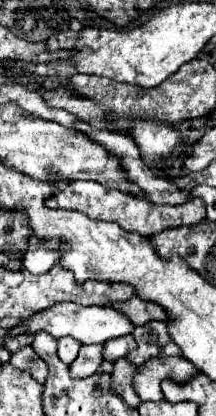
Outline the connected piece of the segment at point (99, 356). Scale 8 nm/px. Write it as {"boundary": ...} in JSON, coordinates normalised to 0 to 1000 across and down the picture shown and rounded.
{"boundary":[[[384,829],[366,839],[356,863],[319,882],[329,906],[384,911],[384,906],[431,901],[458,887],[458,877],[477,873],[477,849],[468,844],[477,844],[477,829]]]}

